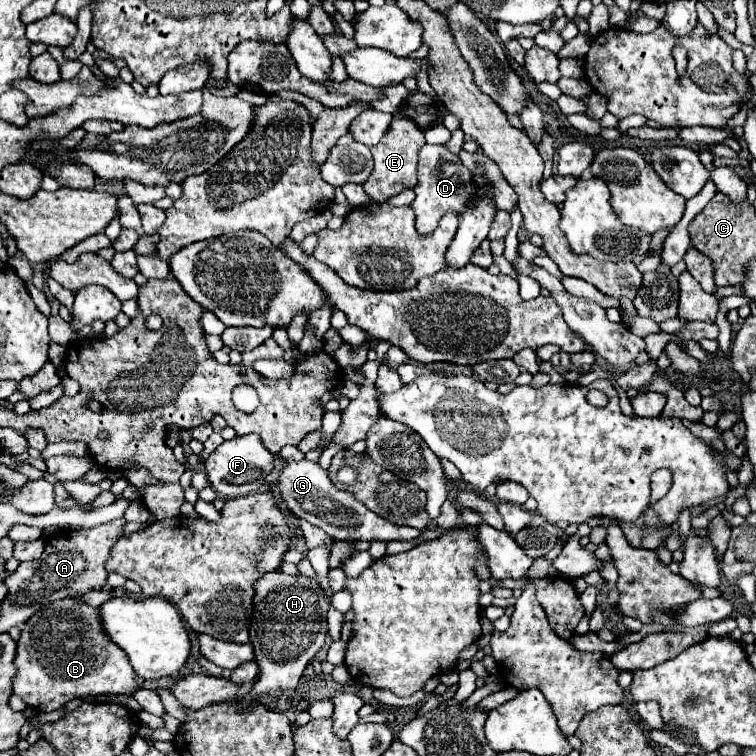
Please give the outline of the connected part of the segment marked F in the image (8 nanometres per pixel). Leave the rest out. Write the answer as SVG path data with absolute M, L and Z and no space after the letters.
M236 435L230 441L224 441L208 459L206 459L206 475L210 479L210 485L216 489L216 493L222 499L230 497L242 497L258 491L266 485L266 475L274 467L274 455L264 447L260 435Z

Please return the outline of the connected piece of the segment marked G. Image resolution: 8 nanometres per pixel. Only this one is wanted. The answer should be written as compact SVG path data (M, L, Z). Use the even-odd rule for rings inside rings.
M306 459L300 463L286 463L284 465L284 469L280 473L278 493L296 517L306 519L312 525L324 529L336 541L362 539L362 541L384 541L384 543L388 543L388 541L410 541L410 539L416 539L420 535L418 529L406 527L406 525L396 525L388 519L382 519L380 515L376 515L374 511L364 507L364 503L354 499L352 493L336 489L336 485L330 481L328 473L318 463L312 463Z

